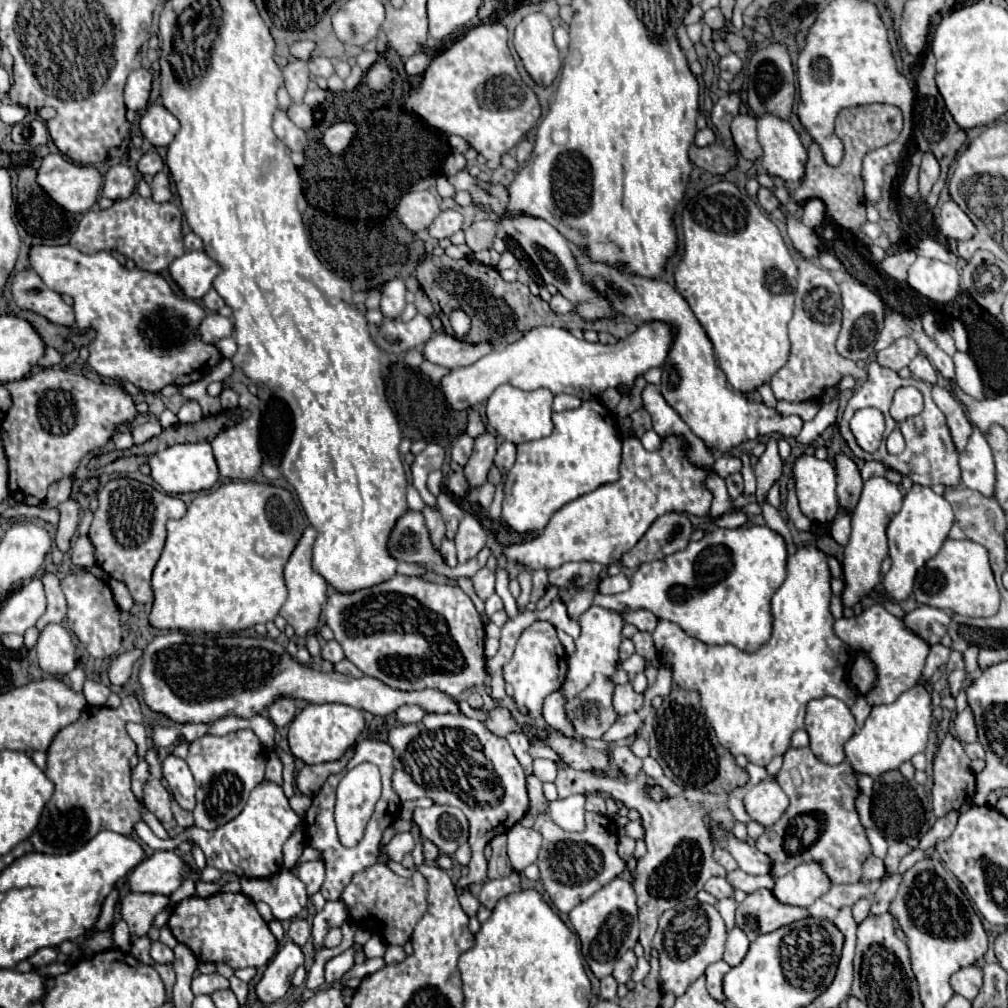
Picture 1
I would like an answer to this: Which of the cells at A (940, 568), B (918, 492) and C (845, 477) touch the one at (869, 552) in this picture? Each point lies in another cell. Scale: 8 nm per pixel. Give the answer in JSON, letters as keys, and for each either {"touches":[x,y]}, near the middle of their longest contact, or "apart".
{"A":"apart","B":{"touches":[888,524]},"C":{"touches":[859,497]}}

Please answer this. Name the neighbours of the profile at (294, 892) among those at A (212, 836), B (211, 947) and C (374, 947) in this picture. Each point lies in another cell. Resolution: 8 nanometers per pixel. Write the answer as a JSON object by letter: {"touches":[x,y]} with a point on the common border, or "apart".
{"A":{"touches":[261,878]},"B":{"touches":[248,897]},"C":"apart"}

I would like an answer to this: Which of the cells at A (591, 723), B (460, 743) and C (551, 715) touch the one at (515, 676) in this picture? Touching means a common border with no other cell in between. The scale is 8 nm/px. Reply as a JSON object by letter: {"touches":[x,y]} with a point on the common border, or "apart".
{"A":{"touches":[565,673]},"B":"apart","C":{"touches":[544,700]}}

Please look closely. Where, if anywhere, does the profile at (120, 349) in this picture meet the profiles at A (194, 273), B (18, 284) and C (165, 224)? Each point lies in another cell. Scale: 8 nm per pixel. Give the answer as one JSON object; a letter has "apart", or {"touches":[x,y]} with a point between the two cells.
{"A":{"touches":[192,299]},"B":{"touches":[42,280]},"C":{"touches":[89,253]}}

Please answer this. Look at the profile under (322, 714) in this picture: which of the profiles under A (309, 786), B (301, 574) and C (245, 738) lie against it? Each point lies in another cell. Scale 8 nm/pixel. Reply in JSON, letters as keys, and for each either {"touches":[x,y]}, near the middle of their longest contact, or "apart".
{"A":{"touches":[331,761]},"B":"apart","C":"apart"}

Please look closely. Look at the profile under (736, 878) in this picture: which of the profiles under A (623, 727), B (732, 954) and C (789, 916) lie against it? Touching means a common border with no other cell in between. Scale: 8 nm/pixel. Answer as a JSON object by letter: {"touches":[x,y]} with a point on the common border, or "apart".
{"A":"apart","B":"apart","C":{"touches":[758,888]}}

